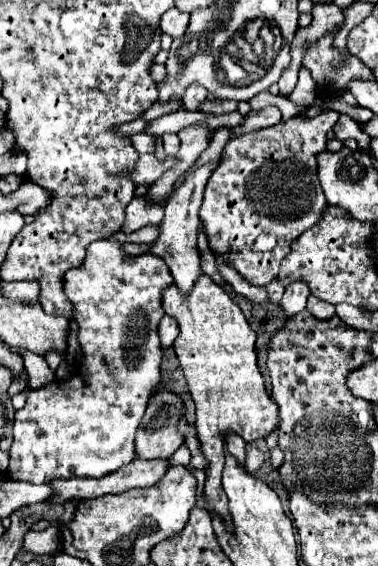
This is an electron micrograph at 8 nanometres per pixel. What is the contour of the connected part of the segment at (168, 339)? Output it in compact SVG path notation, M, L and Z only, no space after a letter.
M165 314L163 320L161 320L161 324L159 324L159 338L161 338L161 344L163 344L165 348L171 346L173 340L177 338L177 334L179 334L179 324L177 324L177 320Z

